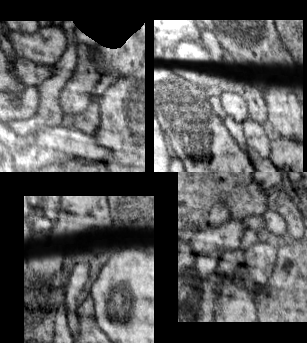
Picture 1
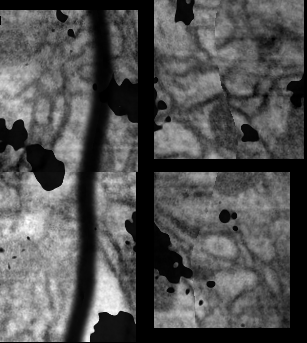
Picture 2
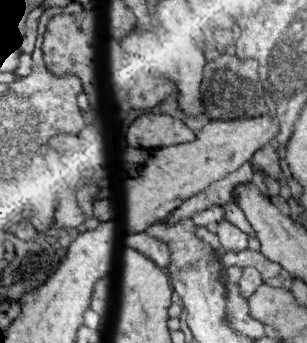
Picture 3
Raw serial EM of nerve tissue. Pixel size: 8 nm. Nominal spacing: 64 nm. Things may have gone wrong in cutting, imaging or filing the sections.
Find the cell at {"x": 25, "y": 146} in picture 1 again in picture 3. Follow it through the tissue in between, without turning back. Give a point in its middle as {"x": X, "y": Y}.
{"x": 150, "y": 91}

